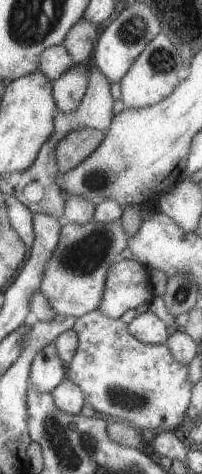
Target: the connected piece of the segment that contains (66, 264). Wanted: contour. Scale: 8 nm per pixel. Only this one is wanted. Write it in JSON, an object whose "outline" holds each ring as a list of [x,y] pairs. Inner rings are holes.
{"outline":[[[120,218],[107,224],[91,220],[82,225],[66,221],[60,225],[56,247],[47,261],[38,290],[56,316],[78,318],[98,308],[109,267],[127,247],[126,236]]]}

